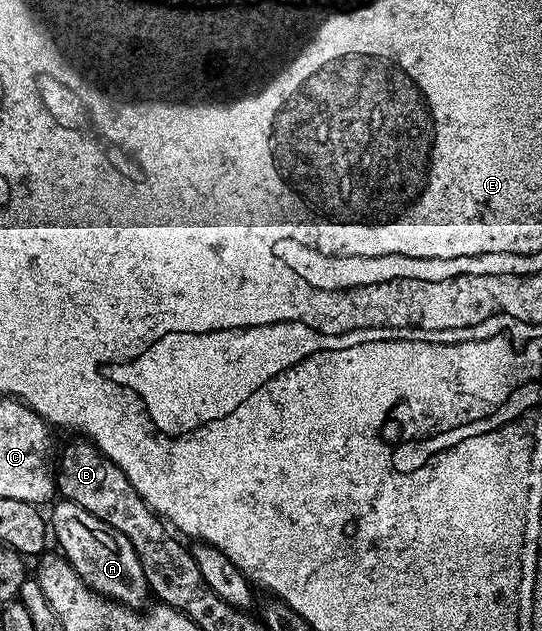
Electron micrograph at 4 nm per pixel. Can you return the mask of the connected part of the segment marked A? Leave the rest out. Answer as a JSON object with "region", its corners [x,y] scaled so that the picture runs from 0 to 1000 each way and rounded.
{"region":[[[105,792],[96,797],[98,821],[94,815],[94,846],[105,851],[111,876],[120,880],[122,887],[138,900],[138,906],[153,918],[162,929],[179,941],[190,941],[197,948],[207,948],[212,954],[221,954],[225,960],[253,964],[266,951],[268,941],[277,940],[275,927],[264,906],[264,894],[234,849],[227,843],[212,843],[183,818],[168,818],[161,805],[146,805],[146,799]]]}

